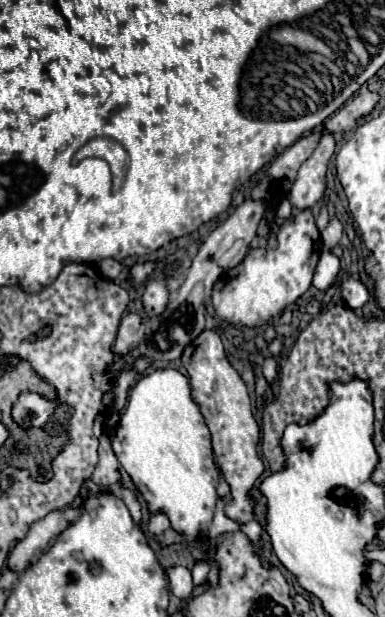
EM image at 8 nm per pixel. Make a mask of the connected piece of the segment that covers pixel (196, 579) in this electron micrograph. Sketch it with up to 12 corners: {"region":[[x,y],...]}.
{"region":[[195,563],[191,570],[195,586],[210,572],[210,564]]}

